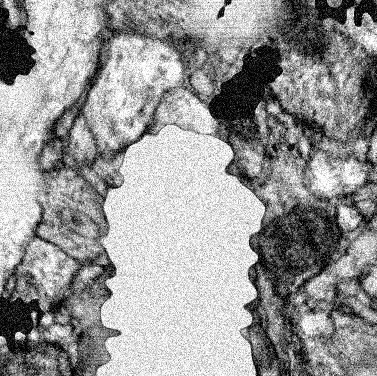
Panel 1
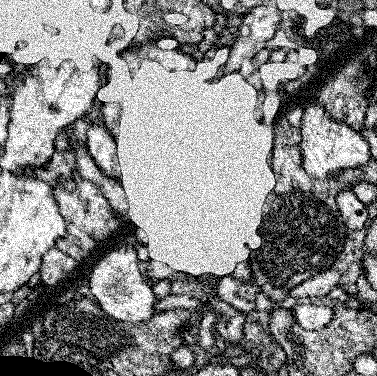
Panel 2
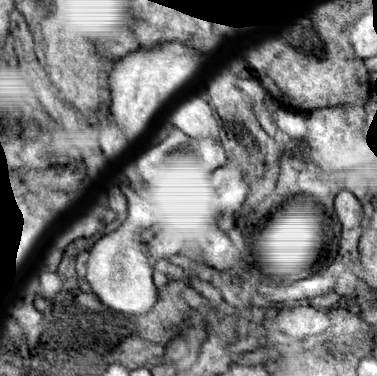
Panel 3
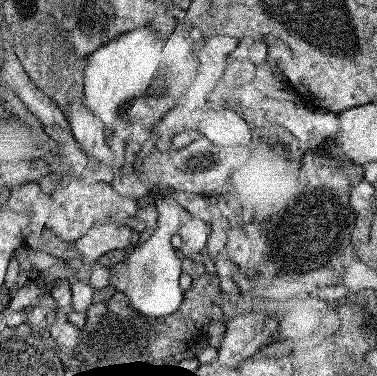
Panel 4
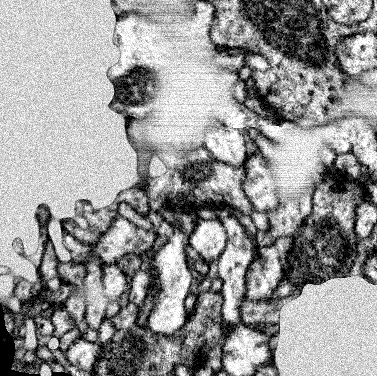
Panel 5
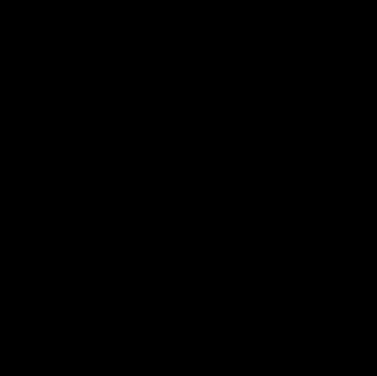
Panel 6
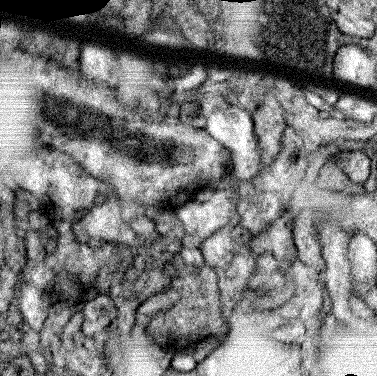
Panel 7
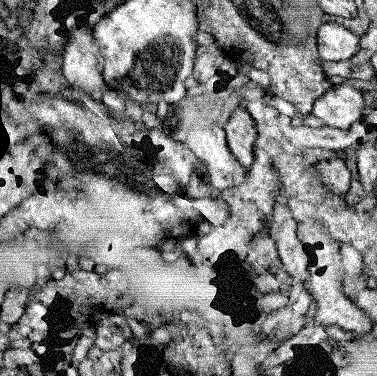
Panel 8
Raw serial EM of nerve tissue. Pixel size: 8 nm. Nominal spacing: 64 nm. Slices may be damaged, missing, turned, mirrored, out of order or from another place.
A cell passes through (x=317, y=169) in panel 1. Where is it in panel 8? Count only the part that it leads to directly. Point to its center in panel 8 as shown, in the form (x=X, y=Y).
(x=340, y=108)

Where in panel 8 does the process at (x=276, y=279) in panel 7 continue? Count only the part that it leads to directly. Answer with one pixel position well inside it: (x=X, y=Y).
(x=285, y=323)

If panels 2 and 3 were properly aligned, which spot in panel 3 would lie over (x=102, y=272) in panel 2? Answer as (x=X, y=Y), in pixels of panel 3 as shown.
(x=97, y=260)

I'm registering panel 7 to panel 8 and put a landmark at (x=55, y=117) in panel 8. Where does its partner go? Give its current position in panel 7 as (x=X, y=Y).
(x=46, y=84)

